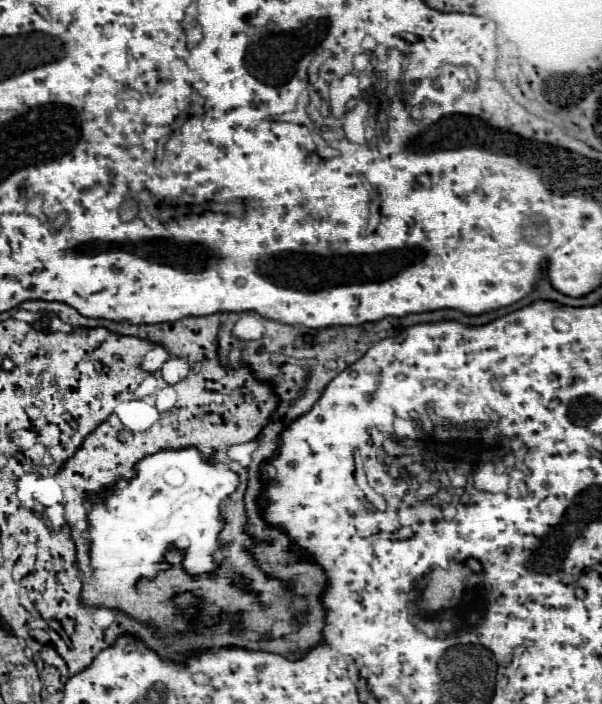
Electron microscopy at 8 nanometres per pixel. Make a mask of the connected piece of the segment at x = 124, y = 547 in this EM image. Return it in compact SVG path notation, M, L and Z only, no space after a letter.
M181 447L181 449L161 449L157 453L145 455L135 465L133 479L119 479L111 487L105 487L97 495L87 497L87 535L89 535L89 555L93 577L101 585L105 593L111 595L137 595L137 581L147 579L153 581L159 571L169 569L171 565L165 561L165 553L175 549L175 541L181 537L189 539L189 545L181 549L183 553L183 569L187 575L213 575L221 567L221 543L219 533L223 529L221 507L223 501L235 493L239 485L239 475L231 471L227 465L219 465L213 457L203 455L197 447Z

